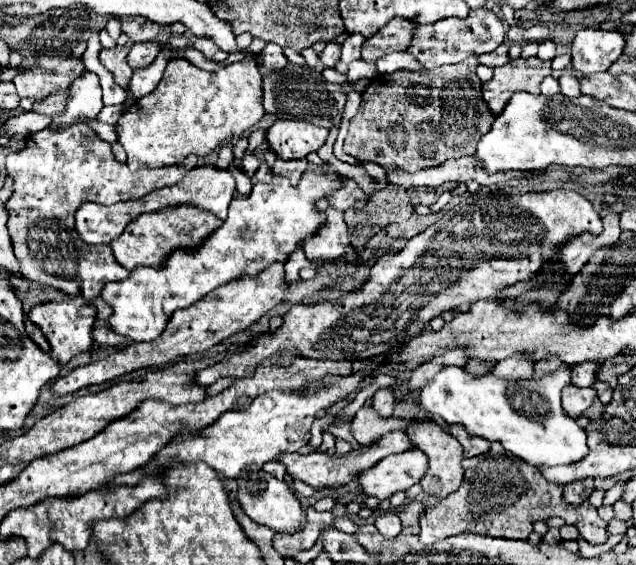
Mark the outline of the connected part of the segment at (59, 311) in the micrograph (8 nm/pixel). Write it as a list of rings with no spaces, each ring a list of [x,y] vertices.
[[[80,295],[70,297],[68,301],[60,301],[60,303],[42,303],[42,305],[36,305],[28,313],[28,317],[30,317],[30,321],[34,325],[38,325],[42,329],[42,333],[46,335],[46,339],[50,343],[50,355],[56,357],[60,361],[60,365],[64,365],[66,349],[76,349],[72,353],[72,355],[76,355],[76,353],[92,351],[92,347],[94,347],[90,319],[96,319],[96,309],[92,305],[88,305]]]

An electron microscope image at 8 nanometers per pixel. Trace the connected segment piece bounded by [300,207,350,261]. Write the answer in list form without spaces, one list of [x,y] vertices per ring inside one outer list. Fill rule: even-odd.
[[[328,207],[324,211],[326,223],[312,235],[312,239],[304,239],[300,243],[304,255],[312,259],[336,259],[346,253],[350,241],[348,241],[348,227],[344,223],[344,215],[338,209]]]

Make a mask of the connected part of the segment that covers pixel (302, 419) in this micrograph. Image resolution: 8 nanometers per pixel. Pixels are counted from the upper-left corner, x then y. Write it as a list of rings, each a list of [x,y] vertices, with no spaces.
[[[360,371],[350,377],[324,377],[320,379],[322,387],[316,387],[314,383],[308,391],[268,391],[264,395],[258,395],[248,407],[226,411],[214,425],[194,433],[174,439],[170,445],[166,445],[154,459],[162,465],[168,463],[170,457],[176,457],[178,461],[204,461],[220,475],[234,479],[238,473],[248,465],[262,467],[264,463],[276,459],[276,455],[282,453],[294,453],[300,447],[308,445],[310,441],[310,427],[316,417],[326,415],[326,411],[336,405],[338,401],[344,401],[350,393],[358,391],[362,387],[362,381],[366,381],[370,375],[368,371]]]

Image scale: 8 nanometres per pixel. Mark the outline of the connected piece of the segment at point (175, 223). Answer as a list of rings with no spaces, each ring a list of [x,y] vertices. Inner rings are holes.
[[[170,207],[160,213],[140,215],[136,221],[128,225],[128,229],[110,243],[116,261],[128,271],[136,267],[164,267],[168,255],[178,249],[194,251],[204,239],[208,239],[210,231],[216,231],[222,221],[206,211],[196,211],[196,207]]]

